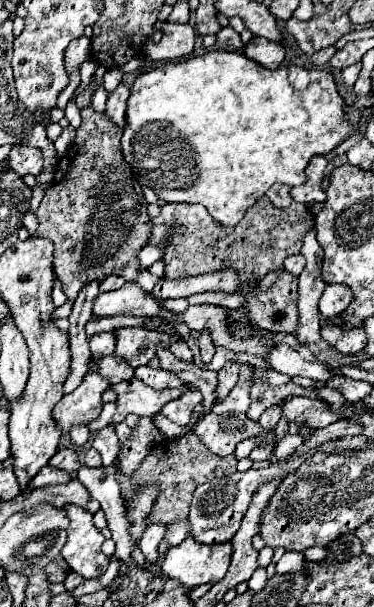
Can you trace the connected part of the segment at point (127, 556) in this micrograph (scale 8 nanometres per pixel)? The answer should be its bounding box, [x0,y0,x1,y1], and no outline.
[77,466,135,564]

